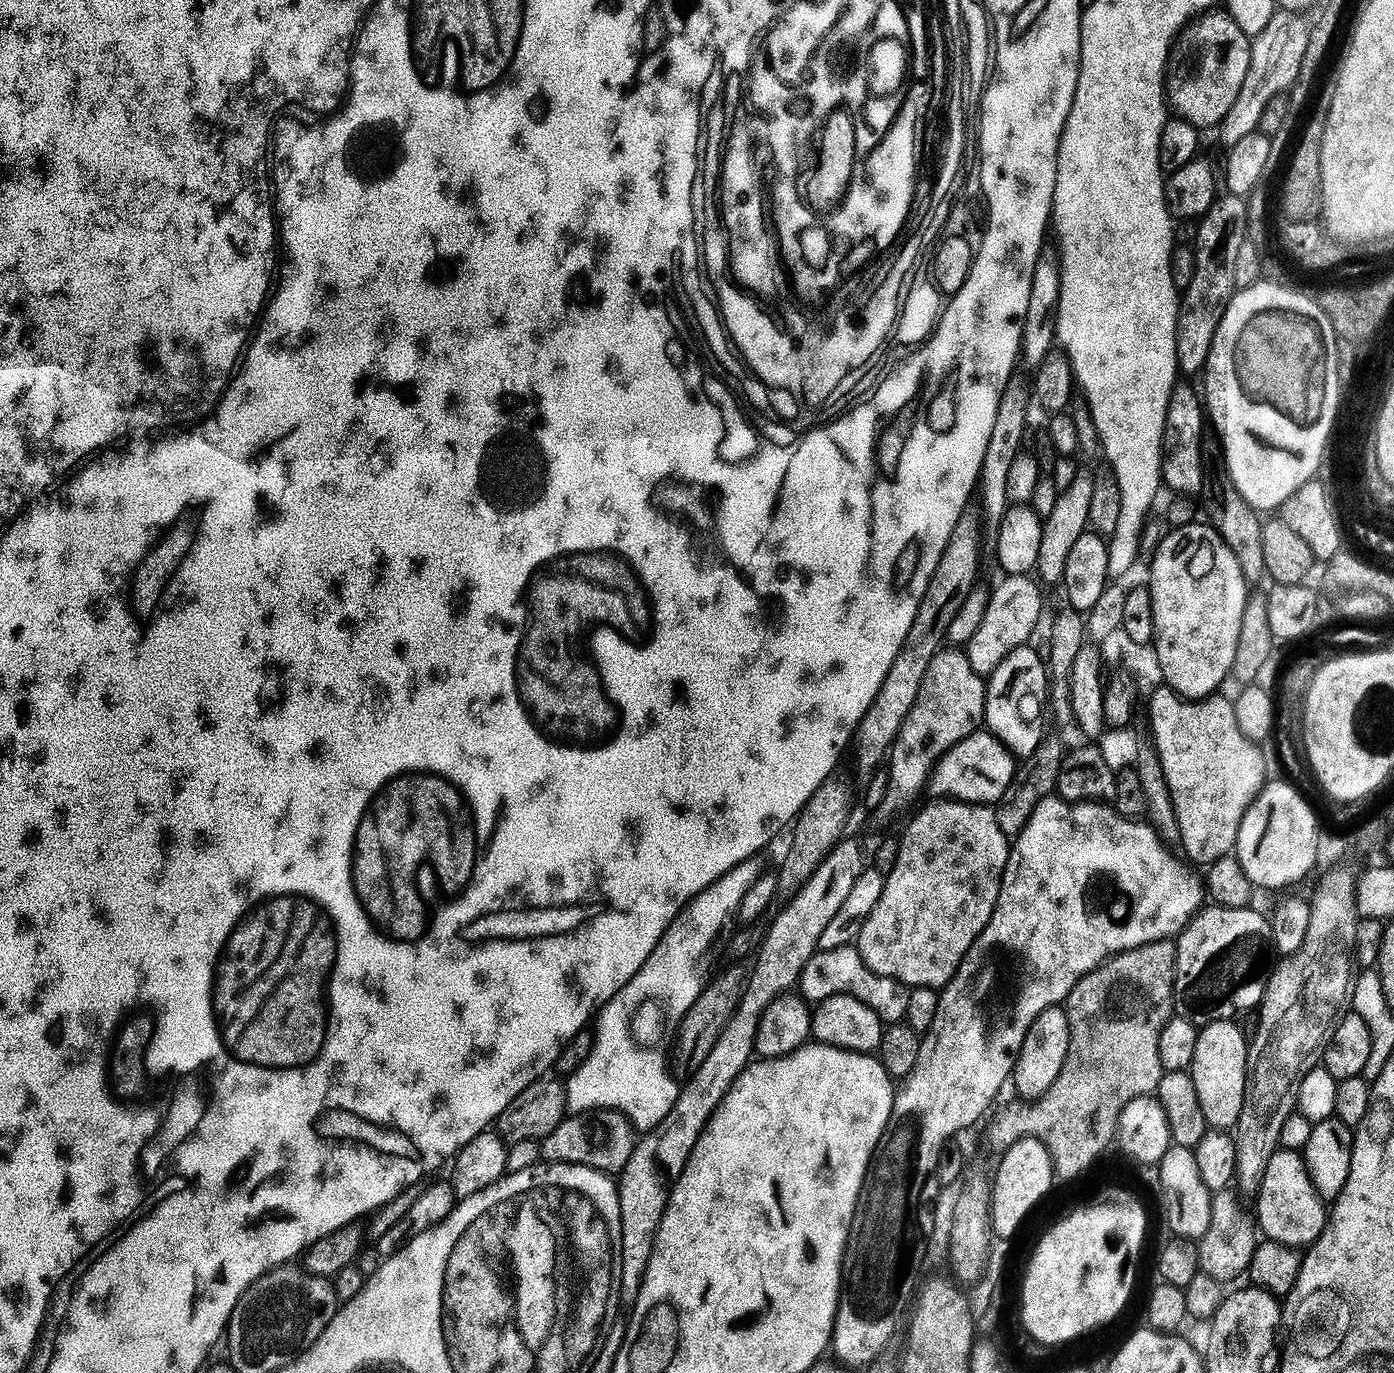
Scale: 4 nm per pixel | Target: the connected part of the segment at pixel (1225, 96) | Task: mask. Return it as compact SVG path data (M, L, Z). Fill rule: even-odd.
M1252 43L1238 44L1234 48L1236 56L1230 56L1226 60L1230 60L1228 64L1218 64L1218 68L1212 66L1212 70L1197 70L1190 72L1188 78L1176 76L1167 81L1166 99L1169 103L1171 111L1181 120L1185 120L1198 130L1204 128L1216 129L1223 125L1228 117L1229 112L1240 101L1240 94L1246 76L1249 72L1252 62Z

